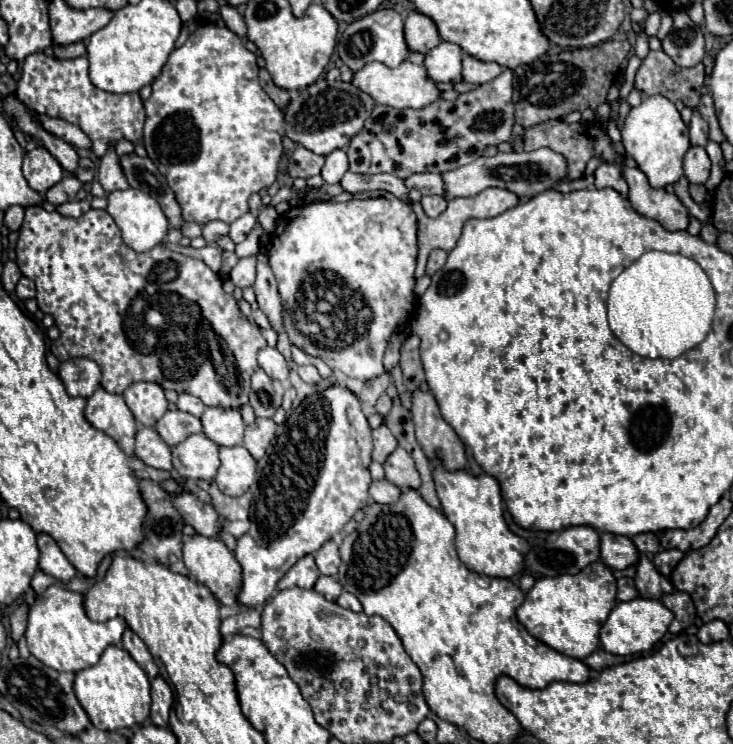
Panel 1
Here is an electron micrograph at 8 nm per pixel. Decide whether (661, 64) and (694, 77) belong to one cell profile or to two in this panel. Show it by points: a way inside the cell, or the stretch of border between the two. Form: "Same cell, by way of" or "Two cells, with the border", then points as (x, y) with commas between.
Same cell, by way of (677, 77)

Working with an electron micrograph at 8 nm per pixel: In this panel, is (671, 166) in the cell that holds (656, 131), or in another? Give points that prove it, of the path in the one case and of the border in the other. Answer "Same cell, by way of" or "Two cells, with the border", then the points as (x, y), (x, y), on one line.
Same cell, by way of (670, 147)

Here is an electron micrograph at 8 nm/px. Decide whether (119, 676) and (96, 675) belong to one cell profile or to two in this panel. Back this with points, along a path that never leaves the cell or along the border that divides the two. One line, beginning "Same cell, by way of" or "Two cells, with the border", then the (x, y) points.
Same cell, by way of (99, 673)

